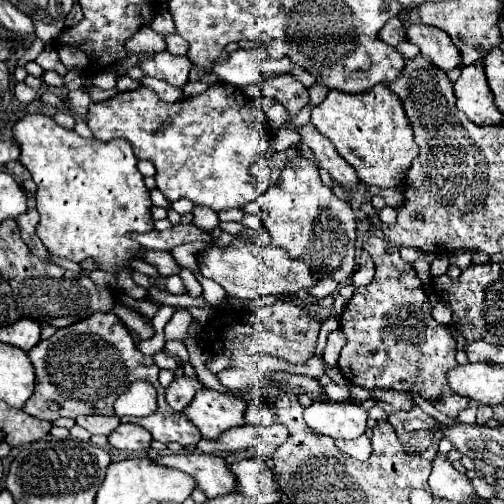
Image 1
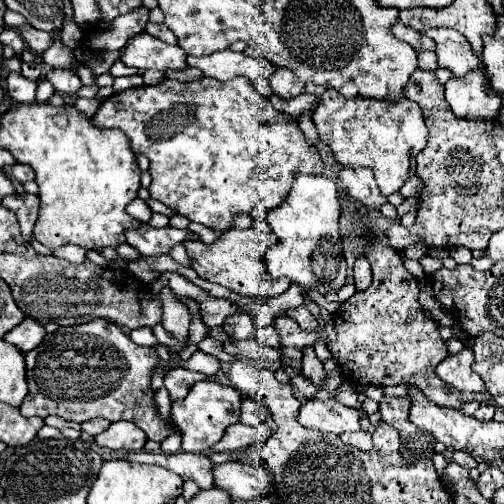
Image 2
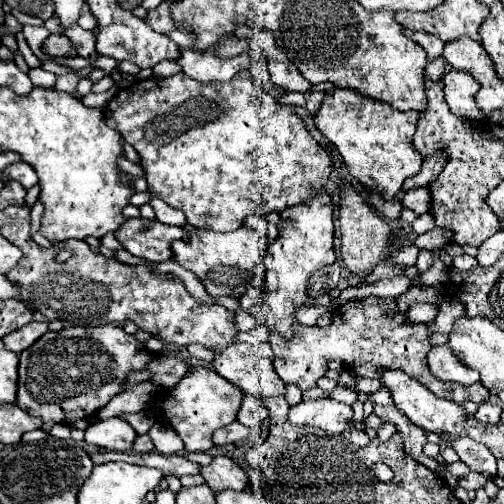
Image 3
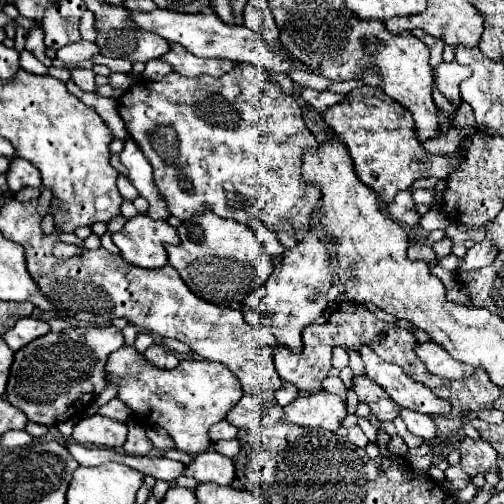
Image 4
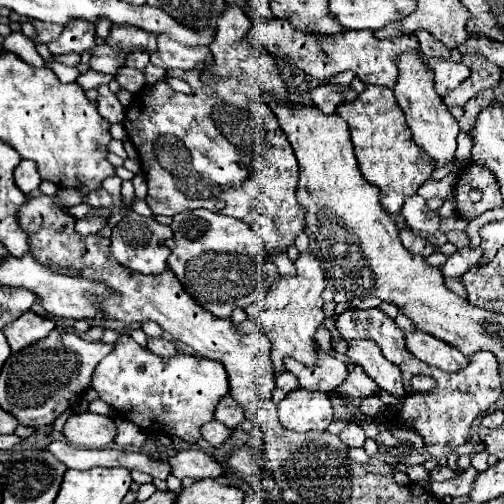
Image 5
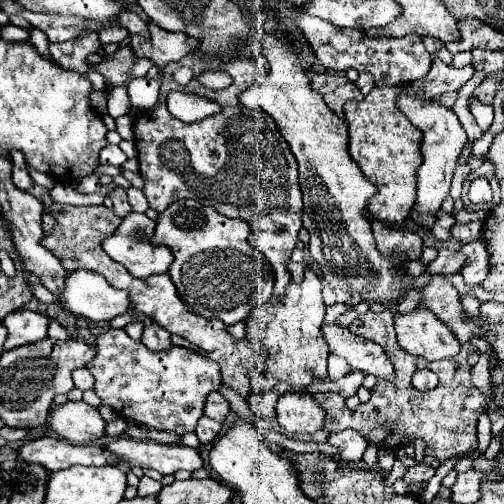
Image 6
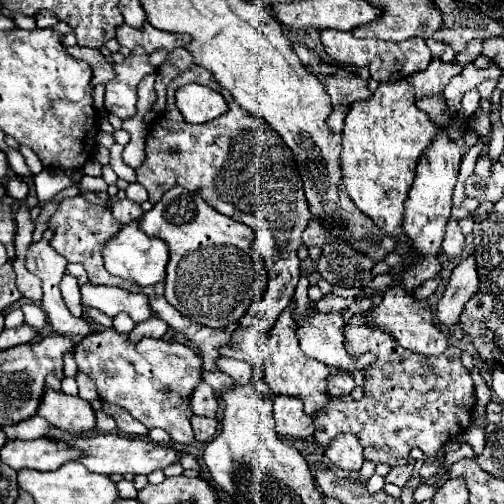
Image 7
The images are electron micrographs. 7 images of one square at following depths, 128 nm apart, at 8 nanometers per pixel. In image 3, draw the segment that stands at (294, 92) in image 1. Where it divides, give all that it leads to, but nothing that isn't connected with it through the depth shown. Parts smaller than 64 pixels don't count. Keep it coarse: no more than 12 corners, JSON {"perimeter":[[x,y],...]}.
{"perimeter":[[272,32],[254,34],[268,58],[274,86],[286,92],[308,92],[312,84],[274,44]]}

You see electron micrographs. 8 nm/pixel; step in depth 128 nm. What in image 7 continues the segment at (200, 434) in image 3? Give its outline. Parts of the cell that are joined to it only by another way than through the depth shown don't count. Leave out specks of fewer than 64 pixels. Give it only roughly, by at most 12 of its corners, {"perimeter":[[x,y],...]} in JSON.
{"perimeter":[[86,336],[76,364],[104,402],[172,442],[194,440],[190,396],[202,356]]}

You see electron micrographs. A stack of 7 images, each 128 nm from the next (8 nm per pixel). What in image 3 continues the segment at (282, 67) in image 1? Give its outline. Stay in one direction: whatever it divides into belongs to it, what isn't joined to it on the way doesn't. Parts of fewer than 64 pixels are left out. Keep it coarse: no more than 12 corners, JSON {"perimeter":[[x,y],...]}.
{"perimeter":[[182,50],[176,60],[198,82],[226,82],[250,68],[250,56],[234,58]]}

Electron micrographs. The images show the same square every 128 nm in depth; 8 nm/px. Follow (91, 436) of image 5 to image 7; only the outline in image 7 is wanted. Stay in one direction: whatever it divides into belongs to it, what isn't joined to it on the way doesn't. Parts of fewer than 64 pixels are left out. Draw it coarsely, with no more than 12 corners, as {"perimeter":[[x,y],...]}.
{"perimeter":[[46,390],[38,414],[68,434],[92,432],[96,414],[80,396]]}

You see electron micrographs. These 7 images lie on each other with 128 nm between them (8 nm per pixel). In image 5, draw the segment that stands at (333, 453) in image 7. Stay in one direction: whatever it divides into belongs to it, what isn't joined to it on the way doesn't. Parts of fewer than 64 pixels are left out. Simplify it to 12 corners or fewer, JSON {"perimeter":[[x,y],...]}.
{"perimeter":[[348,424],[338,436],[350,448],[364,446],[366,434]]}

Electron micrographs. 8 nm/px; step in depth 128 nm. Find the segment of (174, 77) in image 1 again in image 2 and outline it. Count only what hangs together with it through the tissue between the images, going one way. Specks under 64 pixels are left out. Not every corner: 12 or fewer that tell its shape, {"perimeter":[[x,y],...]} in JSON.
{"perimeter":[[140,32],[120,58],[140,70],[186,70],[186,52]]}

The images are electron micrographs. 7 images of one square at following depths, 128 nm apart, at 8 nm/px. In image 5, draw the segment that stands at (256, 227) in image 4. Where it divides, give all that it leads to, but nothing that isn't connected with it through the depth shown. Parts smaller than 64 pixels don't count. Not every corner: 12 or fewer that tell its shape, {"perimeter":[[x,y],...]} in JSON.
{"perimeter":[[286,252],[270,254],[280,274],[296,274]]}

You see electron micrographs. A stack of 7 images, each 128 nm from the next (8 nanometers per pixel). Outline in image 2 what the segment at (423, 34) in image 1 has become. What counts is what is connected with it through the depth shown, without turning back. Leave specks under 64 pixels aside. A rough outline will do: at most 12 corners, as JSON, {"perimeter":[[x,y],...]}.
{"perimeter":[[450,28],[422,32],[436,44],[438,66],[454,76],[482,68],[468,40]]}

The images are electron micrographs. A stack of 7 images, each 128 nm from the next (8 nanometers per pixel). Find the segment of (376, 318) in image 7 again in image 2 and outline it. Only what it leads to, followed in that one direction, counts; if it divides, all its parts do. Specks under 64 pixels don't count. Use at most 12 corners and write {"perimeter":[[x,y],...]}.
{"perimeter":[[464,348],[448,356],[436,374],[462,392],[486,392],[472,370],[474,354]]}

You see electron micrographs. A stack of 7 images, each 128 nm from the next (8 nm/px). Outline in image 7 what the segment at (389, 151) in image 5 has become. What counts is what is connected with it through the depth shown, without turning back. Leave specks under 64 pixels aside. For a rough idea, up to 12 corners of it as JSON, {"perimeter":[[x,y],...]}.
{"perimeter":[[406,80],[354,102],[342,178],[383,234],[402,229],[438,126]]}

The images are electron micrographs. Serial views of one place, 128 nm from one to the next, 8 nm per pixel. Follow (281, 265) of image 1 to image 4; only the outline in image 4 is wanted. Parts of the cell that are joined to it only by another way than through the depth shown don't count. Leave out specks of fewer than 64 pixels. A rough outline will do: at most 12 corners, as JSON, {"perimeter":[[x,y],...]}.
{"perimeter":[[206,212],[168,260],[212,304],[242,302],[274,270],[252,228]]}

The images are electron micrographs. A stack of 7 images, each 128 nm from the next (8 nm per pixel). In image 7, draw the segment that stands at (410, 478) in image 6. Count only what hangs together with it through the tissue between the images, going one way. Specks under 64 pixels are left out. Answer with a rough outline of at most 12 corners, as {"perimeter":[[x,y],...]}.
{"perimeter":[[394,466],[386,482],[404,486],[412,478],[412,466]]}

